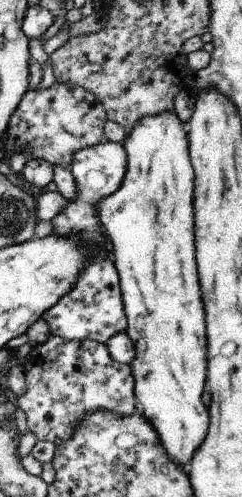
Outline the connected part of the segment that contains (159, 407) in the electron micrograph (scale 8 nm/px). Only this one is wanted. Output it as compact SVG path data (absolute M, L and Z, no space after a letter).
M174 112L142 118L127 135L123 148L127 171L118 190L96 204L96 214L110 244L110 254L119 279L126 328L124 333L134 342L134 358L130 370L134 378L134 398L142 404L142 412L156 431L166 454L182 467L207 433L209 416L202 403L206 373L205 318L198 290L193 246L193 170L188 158L186 125L180 124Z

